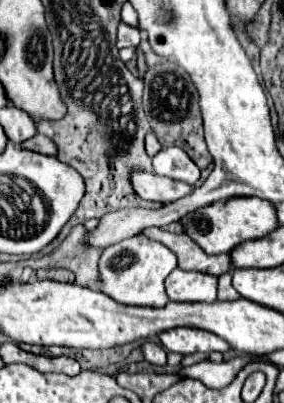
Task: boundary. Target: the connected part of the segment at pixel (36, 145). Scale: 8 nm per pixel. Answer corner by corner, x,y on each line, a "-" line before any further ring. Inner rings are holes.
37,133
33,139
25,141
21,147
31,149
31,151
39,151
39,153
43,153
43,155
55,155
55,153
57,153
55,143
53,143
51,139
47,139
45,135
39,135
39,133

